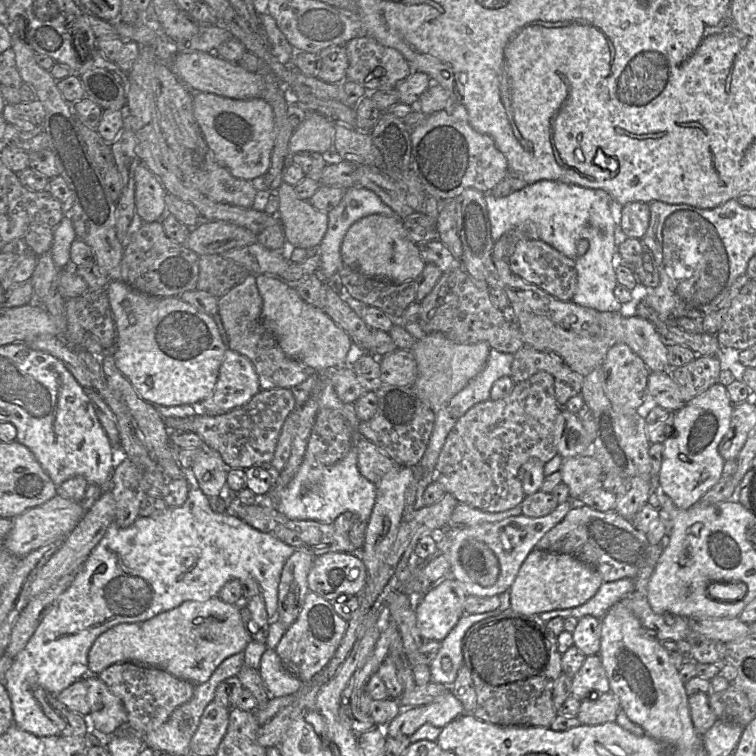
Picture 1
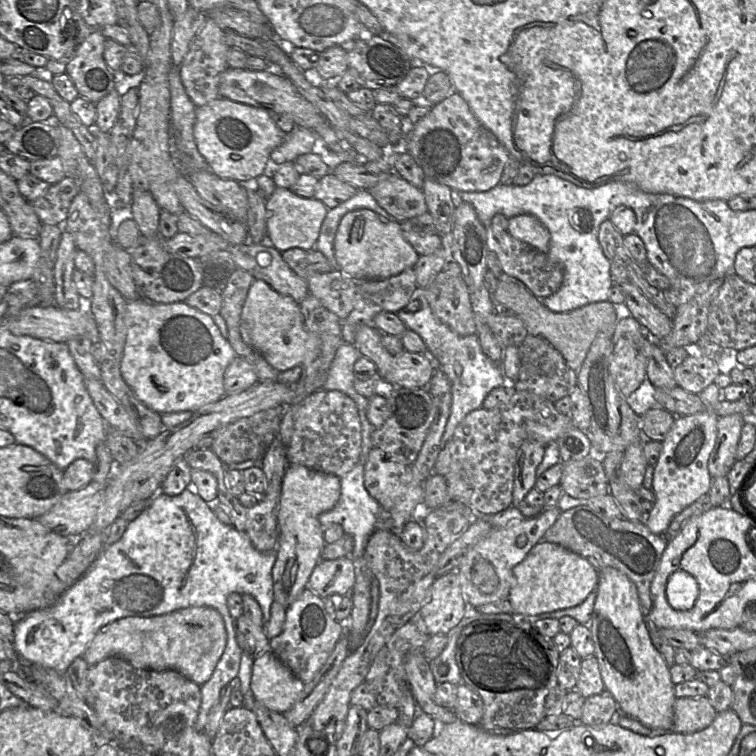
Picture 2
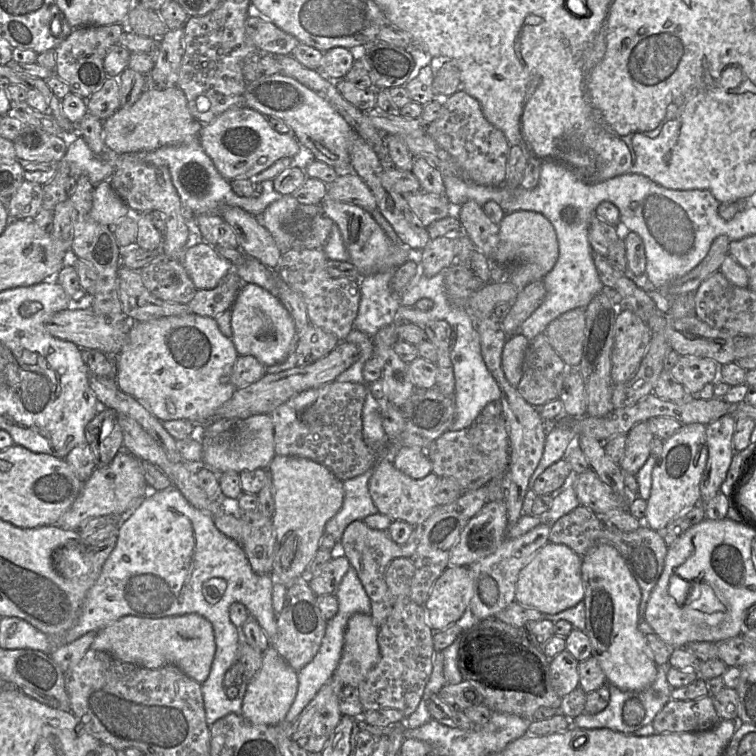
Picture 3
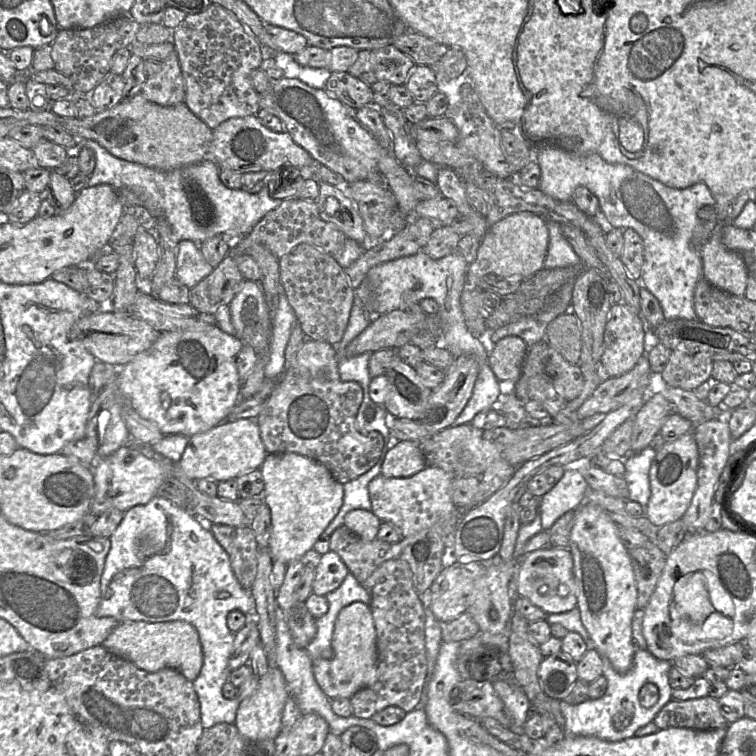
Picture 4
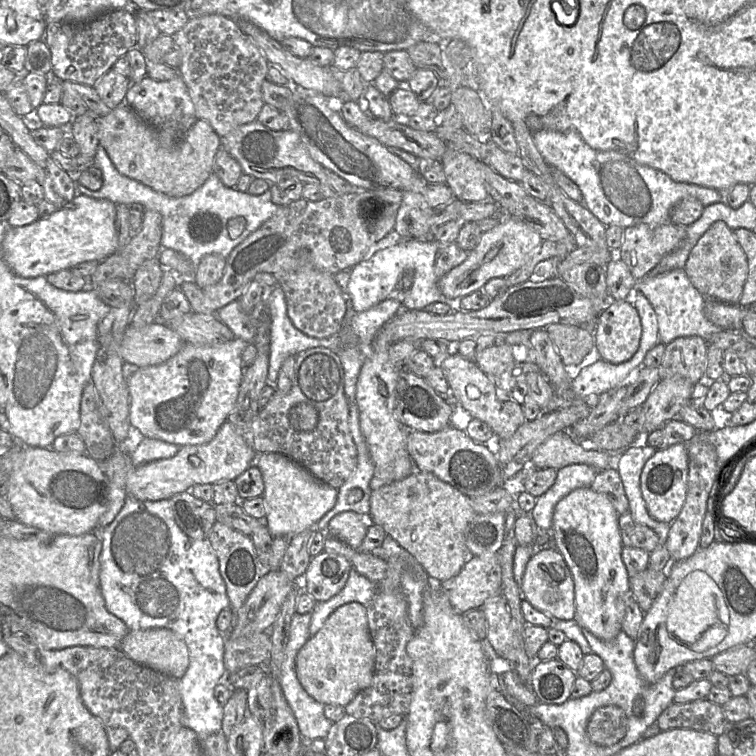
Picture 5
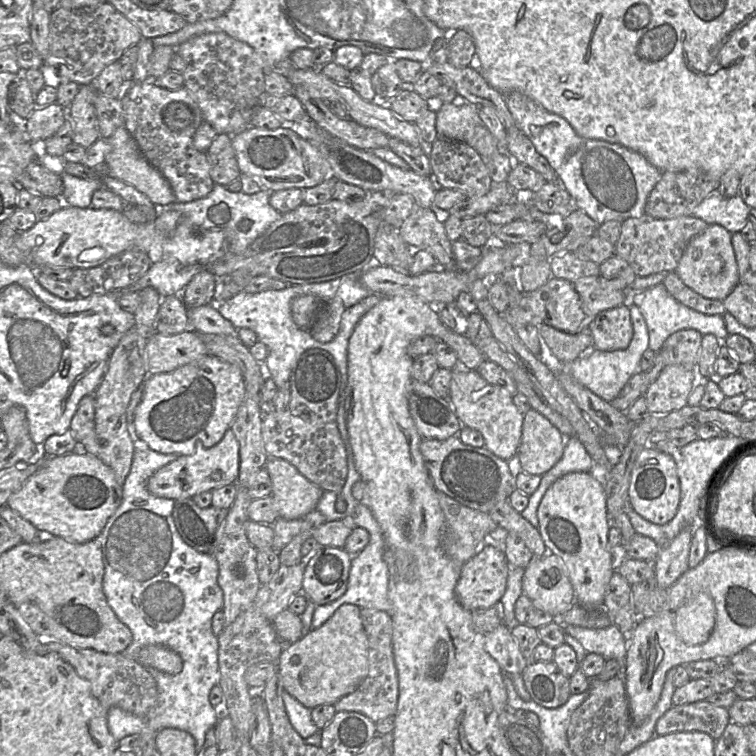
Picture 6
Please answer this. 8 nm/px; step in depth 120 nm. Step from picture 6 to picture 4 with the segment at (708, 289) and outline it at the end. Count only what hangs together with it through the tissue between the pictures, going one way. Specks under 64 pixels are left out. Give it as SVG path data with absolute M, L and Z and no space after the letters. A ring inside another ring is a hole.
M719 222L709 239L700 248L702 275L711 285L734 296L743 297L747 287L747 268L741 255L722 243L721 229L728 223Z

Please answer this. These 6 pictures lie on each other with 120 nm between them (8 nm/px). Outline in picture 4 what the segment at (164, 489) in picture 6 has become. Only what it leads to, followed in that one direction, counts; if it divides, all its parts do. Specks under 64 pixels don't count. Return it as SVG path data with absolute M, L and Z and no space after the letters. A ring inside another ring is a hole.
M254 419L225 420L210 430L189 437L181 459L175 465L191 480L211 479L215 482L236 479L257 470L267 455L259 426ZM124 445L106 458L98 458L91 466L95 494L90 512L96 516L109 509L126 512L136 505L148 503L170 478L155 460L140 453L134 446Z

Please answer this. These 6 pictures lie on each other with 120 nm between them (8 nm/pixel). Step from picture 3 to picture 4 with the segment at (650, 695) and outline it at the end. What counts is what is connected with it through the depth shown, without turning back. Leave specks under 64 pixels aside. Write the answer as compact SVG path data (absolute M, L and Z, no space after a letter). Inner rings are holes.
M637 648L632 668L621 674L612 667L607 657L601 657L602 675L607 679L605 694L598 699L589 698L577 705L571 705L563 699L559 701L561 712L565 718L564 733L566 736L594 736L612 742L630 738L639 728L653 722L658 712L672 700L672 688L668 679L672 661L657 659L646 649ZM645 683L653 683L659 690L659 699L651 708L642 707L638 700L639 690Z

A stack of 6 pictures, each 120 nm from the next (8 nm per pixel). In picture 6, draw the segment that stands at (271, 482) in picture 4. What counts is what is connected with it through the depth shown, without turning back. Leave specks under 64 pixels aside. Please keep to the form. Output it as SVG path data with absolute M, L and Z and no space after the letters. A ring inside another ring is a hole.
M268 457L265 464L271 482L278 517L286 520L303 519L315 510L323 490L310 482L288 461Z

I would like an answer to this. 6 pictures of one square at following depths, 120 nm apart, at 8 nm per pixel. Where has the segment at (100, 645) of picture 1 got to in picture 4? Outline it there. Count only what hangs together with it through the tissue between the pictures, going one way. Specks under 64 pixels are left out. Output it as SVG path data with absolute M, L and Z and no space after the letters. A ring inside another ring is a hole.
M143 621L120 622L101 644L109 652L132 662L149 673L172 668L193 682L203 664L203 652L195 627L184 621L147 623Z

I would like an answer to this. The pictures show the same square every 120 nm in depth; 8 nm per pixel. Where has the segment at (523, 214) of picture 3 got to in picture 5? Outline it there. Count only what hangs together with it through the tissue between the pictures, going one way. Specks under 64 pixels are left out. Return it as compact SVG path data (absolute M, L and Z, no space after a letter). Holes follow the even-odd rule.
M508 218L493 229L483 232L479 244L469 253L468 258L439 280L439 289L447 298L458 301L483 288L490 279L506 278L512 274L528 260L543 241L540 234L525 221Z

